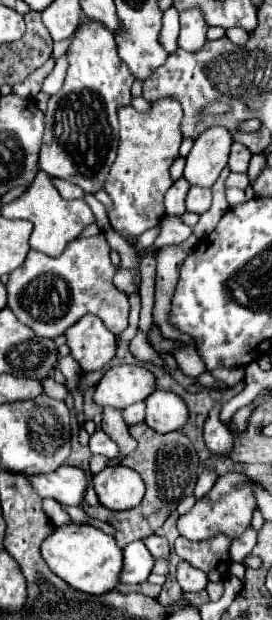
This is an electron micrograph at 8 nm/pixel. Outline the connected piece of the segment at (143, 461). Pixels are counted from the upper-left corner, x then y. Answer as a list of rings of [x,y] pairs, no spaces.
[[[144,421],[137,426],[131,426],[131,434],[139,442],[139,446],[135,452],[131,452],[127,458],[123,458],[121,464],[139,472],[139,476],[145,480],[147,492],[143,496],[143,502],[127,512],[113,512],[103,506],[91,508],[85,500],[81,503],[81,507],[89,516],[109,522],[117,530],[115,540],[119,546],[123,546],[123,542],[135,542],[135,540],[145,540],[147,536],[153,536],[157,532],[157,528],[163,526],[163,522],[167,520],[167,516],[171,514],[175,504],[179,504],[185,496],[193,494],[195,480],[197,480],[197,468],[199,468],[199,458],[193,448],[193,442],[185,434],[181,434],[181,432],[159,434],[159,432],[151,430]]]

